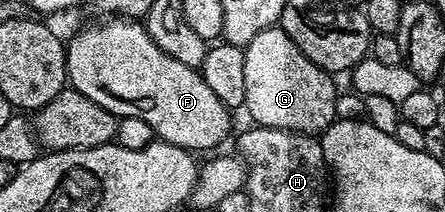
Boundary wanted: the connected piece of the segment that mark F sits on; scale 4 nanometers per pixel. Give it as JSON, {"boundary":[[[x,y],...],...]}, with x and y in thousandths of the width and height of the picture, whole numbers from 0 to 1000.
{"boundary":[[[249,75],[238,94],[222,94],[231,104],[213,104],[207,123],[196,123],[189,142],[178,142],[169,165],[162,170],[160,198],[148,203],[146,231],[151,241],[151,382],[155,392],[157,420],[171,425],[173,434],[182,434],[182,453],[200,453],[200,472],[209,472],[209,491],[227,491],[227,509],[236,509],[247,538],[256,538],[261,557],[272,561],[281,552],[308,552],[315,566],[326,566],[328,585],[335,585],[335,604],[344,604],[344,623],[348,627],[348,651],[364,660],[369,670],[378,670],[380,679],[389,679],[391,689],[416,693],[420,708],[431,717],[449,717],[447,708],[474,708],[481,689],[492,689],[501,665],[510,651],[510,627],[519,613],[519,538],[521,524],[506,491],[497,491],[497,472],[488,472],[488,453],[470,420],[470,396],[461,396],[461,377],[456,373],[454,344],[440,316],[427,311],[425,302],[407,302],[407,283],[389,283],[389,264],[371,264],[371,245],[362,245],[362,226],[353,226],[353,208],[344,208],[344,189],[335,170],[335,151],[330,146],[328,118],[319,99],[297,94],[292,85],[281,85],[274,75]]]}

